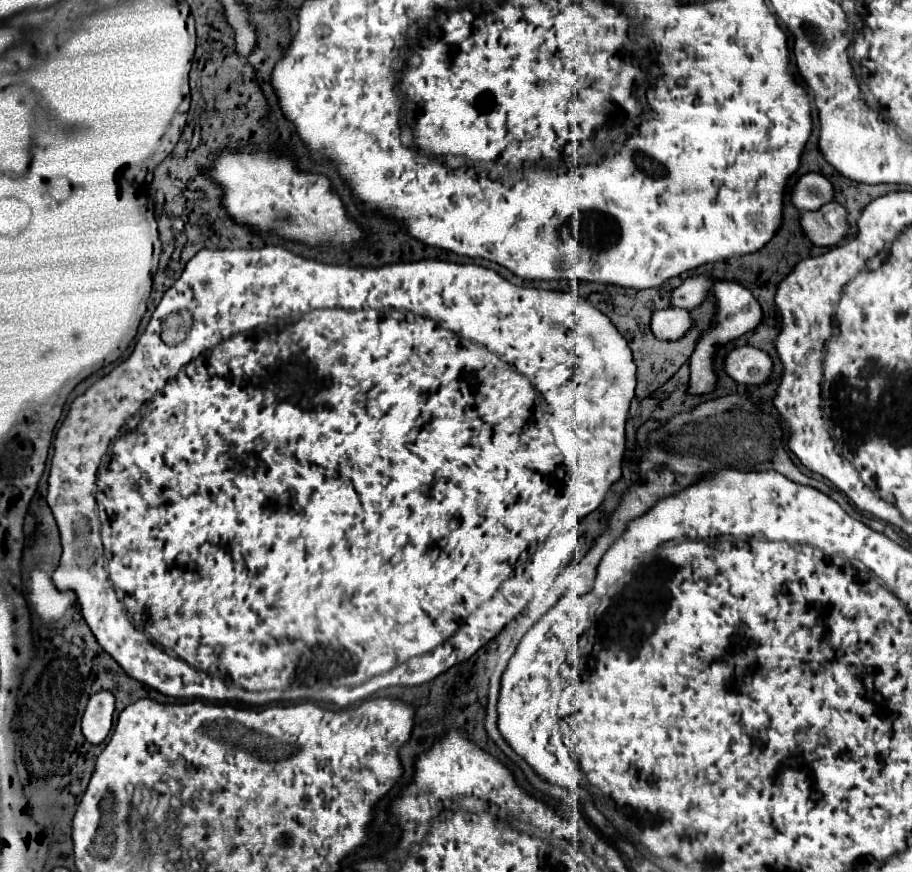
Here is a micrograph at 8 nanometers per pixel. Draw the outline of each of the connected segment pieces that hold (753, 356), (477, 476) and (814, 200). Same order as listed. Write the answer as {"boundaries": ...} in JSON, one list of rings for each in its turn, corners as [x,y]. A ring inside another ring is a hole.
{"boundaries":[[[[734,347],[724,359],[724,371],[736,383],[760,385],[772,371],[772,359],[754,347]]],[[[268,245],[268,247],[260,247],[260,249],[224,249],[224,251],[210,251],[210,249],[202,249],[202,251],[198,251],[198,253],[196,253],[196,255],[194,255],[194,257],[192,257],[192,259],[190,259],[190,261],[188,261],[188,263],[186,263],[186,267],[184,267],[184,271],[182,271],[182,275],[180,275],[180,277],[178,277],[178,279],[176,279],[176,283],[174,283],[174,285],[172,285],[172,287],[170,287],[170,289],[168,289],[168,291],[166,291],[166,293],[164,293],[164,297],[162,297],[162,301],[160,301],[160,303],[158,303],[158,307],[156,307],[156,311],[154,311],[154,313],[152,313],[152,319],[150,319],[150,323],[148,323],[148,327],[146,327],[146,331],[144,331],[144,333],[142,333],[142,335],[140,335],[140,339],[138,339],[138,343],[136,343],[136,347],[134,347],[134,351],[132,351],[132,353],[130,353],[130,357],[128,357],[128,359],[124,359],[124,361],[122,361],[122,363],[120,363],[120,365],[116,365],[116,367],[114,367],[114,369],[112,369],[112,371],[110,371],[110,373],[108,373],[108,375],[106,375],[106,377],[102,377],[102,379],[98,379],[98,381],[96,381],[96,383],[92,383],[92,385],[90,385],[90,387],[88,387],[88,389],[86,389],[86,391],[84,391],[84,393],[82,393],[82,395],[78,395],[78,397],[76,397],[76,399],[74,399],[74,403],[72,403],[72,405],[70,405],[70,411],[68,411],[68,415],[66,415],[66,419],[64,419],[64,421],[62,421],[62,425],[60,425],[60,429],[58,429],[58,433],[56,433],[56,434],[55,434],[55,439],[54,439],[54,441],[53,441],[53,447],[54,447],[54,455],[53,455],[53,457],[52,457],[52,460],[51,460],[51,465],[50,465],[50,471],[49,471],[49,477],[48,477],[48,505],[50,505],[50,507],[52,507],[52,511],[54,511],[54,513],[62,513],[62,517],[56,517],[56,523],[58,523],[58,529],[60,529],[60,538],[61,538],[61,539],[62,539],[62,547],[64,547],[64,553],[62,553],[62,559],[60,559],[60,563],[59,563],[59,565],[58,565],[58,569],[56,569],[56,571],[54,571],[54,583],[56,583],[56,587],[58,587],[58,589],[72,589],[72,591],[74,591],[74,593],[76,593],[76,595],[78,595],[78,603],[80,603],[80,609],[82,609],[82,617],[84,617],[84,619],[86,619],[86,623],[88,623],[88,627],[90,627],[90,629],[92,629],[92,633],[94,633],[94,637],[96,637],[96,639],[98,639],[98,643],[100,643],[100,645],[102,645],[102,649],[104,649],[104,651],[106,651],[106,653],[110,653],[110,655],[112,655],[112,657],[114,657],[114,659],[116,659],[116,661],[118,661],[118,663],[120,663],[120,667],[122,667],[122,669],[124,669],[124,671],[126,671],[126,673],[128,673],[128,675],[130,675],[130,677],[134,677],[134,679],[138,679],[138,681],[142,681],[142,683],[146,683],[146,685],[150,685],[150,687],[154,687],[154,689],[156,689],[156,691],[160,691],[160,693],[164,693],[164,695],[170,695],[170,697],[180,697],[180,699],[182,699],[182,697],[188,697],[188,691],[192,691],[192,699],[208,699],[208,701],[244,701],[244,703],[252,703],[252,705],[262,705],[262,703],[268,703],[268,701],[272,701],[272,689],[282,689],[282,691],[284,691],[284,689],[290,689],[290,687],[292,687],[292,685],[298,685],[298,689],[300,689],[300,697],[306,697],[306,699],[313,699],[313,700],[312,700],[312,701],[314,701],[314,702],[327,702],[327,703],[336,703],[336,705],[338,705],[338,707],[348,707],[348,705],[354,705],[354,703],[358,703],[358,701],[362,701],[362,699],[365,699],[365,698],[367,698],[367,697],[368,697],[368,696],[370,696],[370,695],[372,695],[372,694],[375,694],[375,693],[376,693],[376,691],[380,691],[380,689],[385,689],[385,688],[389,688],[389,687],[392,687],[392,685],[404,685],[404,687],[414,687],[414,685],[422,685],[422,683],[428,683],[428,681],[432,681],[432,679],[434,679],[434,677],[438,677],[438,675],[440,675],[440,673],[444,673],[444,671],[448,671],[448,669],[450,669],[450,667],[452,667],[452,665],[456,665],[456,663],[462,663],[462,661],[466,661],[466,659],[470,659],[470,657],[472,657],[472,655],[474,655],[474,653],[476,653],[476,651],[478,651],[478,649],[480,649],[480,647],[482,647],[482,645],[484,645],[484,643],[488,643],[488,641],[490,641],[490,639],[492,639],[492,637],[494,637],[494,635],[496,635],[496,633],[498,633],[498,631],[500,631],[500,629],[502,629],[502,627],[504,627],[504,625],[506,625],[506,623],[508,623],[508,621],[510,621],[510,619],[512,619],[512,615],[518,615],[518,613],[520,613],[520,609],[524,609],[524,605],[526,605],[526,603],[528,603],[528,600],[530,600],[530,597],[534,597],[534,593],[536,593],[536,589],[538,589],[538,587],[542,587],[542,589],[548,589],[548,587],[544,587],[544,585],[546,585],[546,583],[548,583],[548,585],[552,585],[552,584],[553,584],[553,583],[554,583],[554,582],[555,582],[555,579],[556,579],[556,577],[557,577],[557,576],[558,576],[558,575],[559,575],[559,574],[560,574],[560,573],[561,573],[561,572],[562,572],[562,571],[563,571],[563,570],[564,570],[564,569],[566,569],[566,567],[568,567],[568,565],[570,565],[570,561],[572,561],[572,557],[574,557],[574,551],[576,551],[576,545],[578,545],[578,537],[580,537],[580,535],[579,535],[579,529],[576,529],[576,525],[578,525],[578,523],[580,523],[580,521],[581,521],[581,520],[582,520],[582,519],[583,519],[583,518],[584,518],[584,517],[586,517],[586,515],[588,515],[588,513],[592,513],[592,511],[594,511],[594,509],[598,509],[598,505],[600,505],[600,503],[602,503],[602,501],[604,501],[604,495],[606,495],[606,491],[608,491],[608,489],[610,489],[610,485],[612,485],[612,483],[614,483],[614,481],[618,481],[618,479],[620,479],[620,475],[622,475],[622,469],[620,469],[620,465],[622,465],[622,457],[624,457],[624,445],[626,445],[626,437],[624,437],[624,425],[626,425],[626,417],[628,417],[628,409],[630,409],[630,401],[632,401],[632,397],[634,397],[634,387],[636,387],[636,365],[634,365],[634,361],[632,361],[632,351],[630,351],[630,347],[628,347],[628,343],[626,343],[626,339],[624,339],[624,337],[622,337],[622,335],[620,335],[620,333],[618,333],[618,329],[616,329],[616,327],[614,327],[614,325],[612,325],[612,321],[610,321],[610,319],[608,319],[608,317],[606,317],[606,315],[604,315],[604,313],[600,313],[600,311],[598,311],[598,309],[596,309],[596,307],[592,307],[592,305],[590,305],[590,303],[588,303],[588,301],[584,301],[584,299],[580,299],[580,297],[578,297],[578,295],[576,295],[576,293],[566,293],[566,291],[548,291],[548,289],[534,289],[534,287],[526,287],[526,285],[514,285],[514,283],[510,283],[510,281],[508,281],[508,279],[504,279],[504,277],[502,277],[502,275],[498,275],[498,273],[496,273],[496,271],[492,271],[492,269],[486,269],[486,267],[480,267],[480,265],[474,265],[474,263],[466,263],[466,265],[460,265],[460,263],[448,263],[448,261],[434,261],[434,259],[426,259],[426,261],[414,261],[414,263],[392,263],[392,265],[384,265],[384,267],[378,267],[378,269],[362,269],[362,267],[348,267],[348,265],[326,265],[326,263],[320,263],[320,261],[314,261],[314,259],[306,259],[306,257],[300,257],[300,255],[294,255],[294,253],[290,253],[290,251],[286,251],[286,249],[284,249],[284,247],[280,247],[280,245]],[[300,314],[304,314],[304,315],[302,315],[302,317],[300,317],[300,319],[298,319],[298,321],[292,321],[292,323],[282,323],[282,325],[274,325],[274,329],[254,329],[254,327],[258,327],[258,325],[262,325],[262,323],[268,323],[268,321],[270,321],[270,319],[280,319],[280,317],[296,317],[296,315],[300,315]],[[112,583],[114,583],[114,585],[116,585],[116,587],[118,587],[118,589],[122,589],[122,591],[124,591],[124,603],[126,603],[126,609],[128,609],[128,615],[130,615],[130,619],[132,619],[132,623],[134,623],[134,627],[136,627],[136,629],[140,629],[140,631],[144,631],[144,633],[148,633],[148,635],[150,635],[150,637],[152,637],[152,639],[154,639],[154,641],[156,641],[156,643],[160,643],[160,645],[162,645],[162,647],[164,647],[164,649],[172,649],[172,651],[174,651],[174,653],[176,653],[176,655],[178,655],[178,657],[180,657],[180,659],[184,659],[184,661],[186,661],[186,663],[180,663],[180,659],[178,659],[178,657],[172,657],[172,655],[168,655],[168,653],[166,653],[166,651],[164,651],[164,649],[160,649],[160,647],[158,647],[158,645],[152,645],[152,643],[150,643],[150,641],[144,641],[144,643],[142,643],[142,641],[140,641],[140,639],[142,639],[142,633],[140,633],[140,631],[136,631],[136,629],[134,629],[134,627],[132,627],[132,623],[130,623],[130,621],[128,621],[128,617],[126,617],[126,613],[124,613],[124,607],[122,607],[122,603],[120,603],[120,601],[118,601],[118,595],[116,595],[116,589],[114,589],[114,587],[112,587]]],[[[806,173],[798,177],[798,181],[790,189],[790,203],[796,209],[806,209],[806,211],[816,211],[824,203],[832,201],[834,189],[832,183],[820,175],[820,173]]]]}

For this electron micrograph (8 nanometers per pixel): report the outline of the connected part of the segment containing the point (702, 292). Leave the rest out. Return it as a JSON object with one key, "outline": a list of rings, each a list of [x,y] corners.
{"outline":[[[690,275],[680,287],[676,287],[670,295],[670,303],[672,307],[678,307],[678,309],[694,309],[698,307],[704,297],[706,297],[706,291],[710,291],[712,287],[712,279],[706,277],[706,275]]]}

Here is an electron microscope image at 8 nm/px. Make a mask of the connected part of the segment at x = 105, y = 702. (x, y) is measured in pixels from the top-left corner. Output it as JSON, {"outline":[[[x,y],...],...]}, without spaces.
{"outline":[[[98,691],[90,697],[84,717],[82,717],[82,733],[90,745],[100,745],[110,729],[114,715],[114,695],[110,691]]]}

